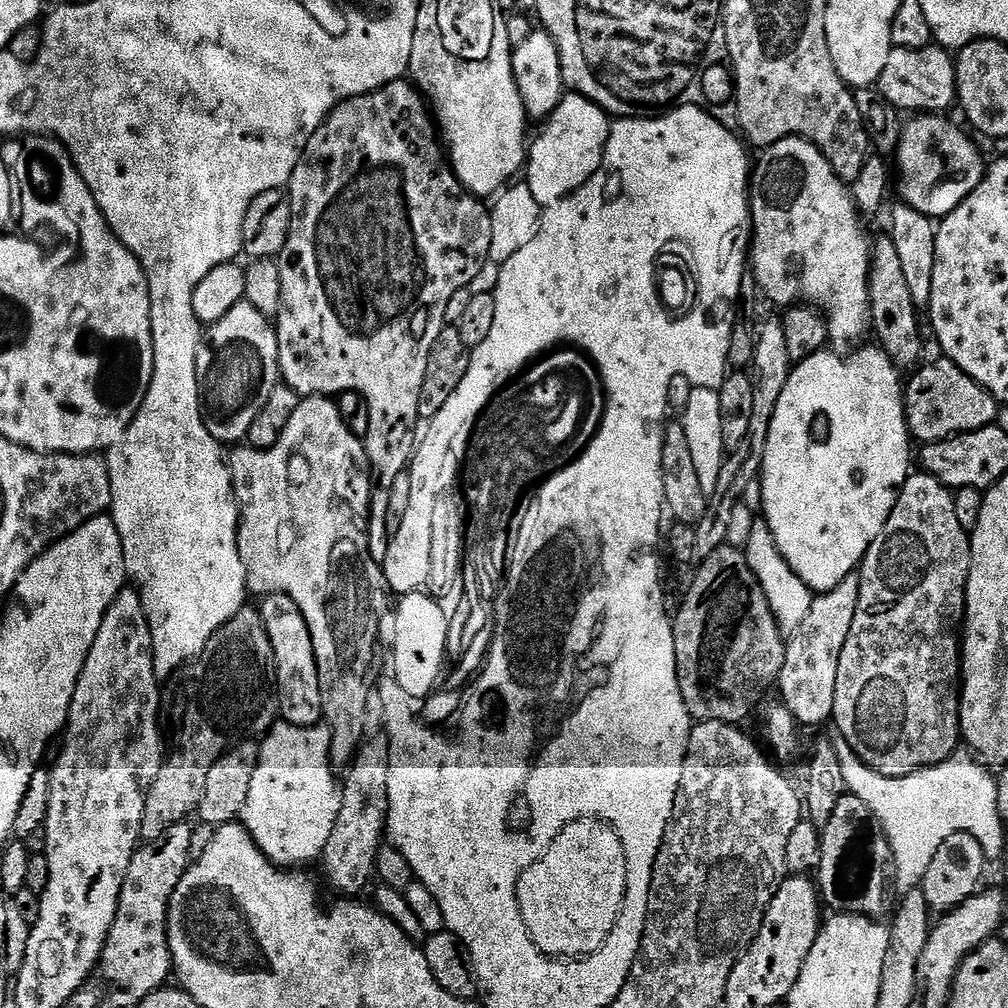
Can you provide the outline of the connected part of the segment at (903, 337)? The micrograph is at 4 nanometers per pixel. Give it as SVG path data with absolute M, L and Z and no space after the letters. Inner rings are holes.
M884 234L880 240L873 243L872 269L869 272L869 292L872 304L872 330L877 334L877 343L888 354L897 367L910 368L919 365L922 356L922 334L918 315L920 315L910 286L906 281L900 254L896 250L895 242Z

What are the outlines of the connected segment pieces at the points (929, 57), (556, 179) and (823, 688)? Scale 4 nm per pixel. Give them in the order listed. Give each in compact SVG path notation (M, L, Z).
M936 44L923 50L893 47L876 87L893 109L937 114L947 111L958 98L955 59L947 49Z
M579 94L565 95L541 127L544 129L540 137L533 144L531 141L526 156L526 183L537 204L547 206L566 198L571 192L578 191L600 169L609 127L609 113L595 102Z
M856 574L838 582L834 590L819 593L813 599L810 614L806 614L806 622L802 622L800 629L787 641L786 662L780 671L778 689L784 695L783 703L801 725L824 724L832 720L838 658L842 658L842 646L846 646L859 597L860 577Z

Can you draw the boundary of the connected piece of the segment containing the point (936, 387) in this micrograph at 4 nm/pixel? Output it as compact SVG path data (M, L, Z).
M939 359L933 364L924 364L916 373L921 372L906 384L904 408L908 414L908 431L921 445L935 444L937 440L950 440L963 432L987 428L998 420L996 397L974 382L974 378L967 376L952 360Z

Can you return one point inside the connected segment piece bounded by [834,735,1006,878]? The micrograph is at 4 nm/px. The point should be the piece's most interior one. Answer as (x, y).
(918, 811)

